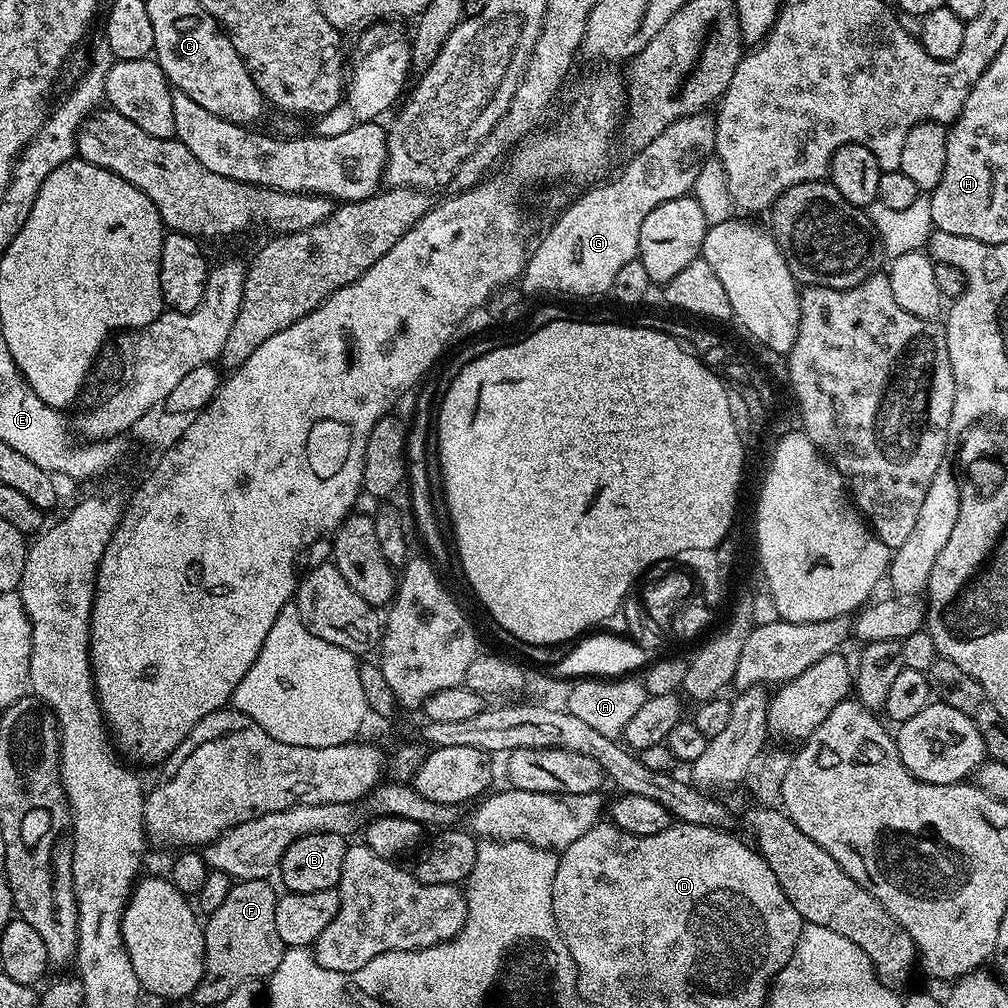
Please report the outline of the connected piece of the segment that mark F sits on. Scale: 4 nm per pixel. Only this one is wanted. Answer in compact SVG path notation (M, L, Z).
M268 880L233 883L230 894L226 894L226 902L203 921L204 973L194 993L198 1003L210 1006L222 1002L222 998L230 998L242 982L270 978L283 962L286 949L282 938L278 938L278 926L274 926L278 892L270 885Z

